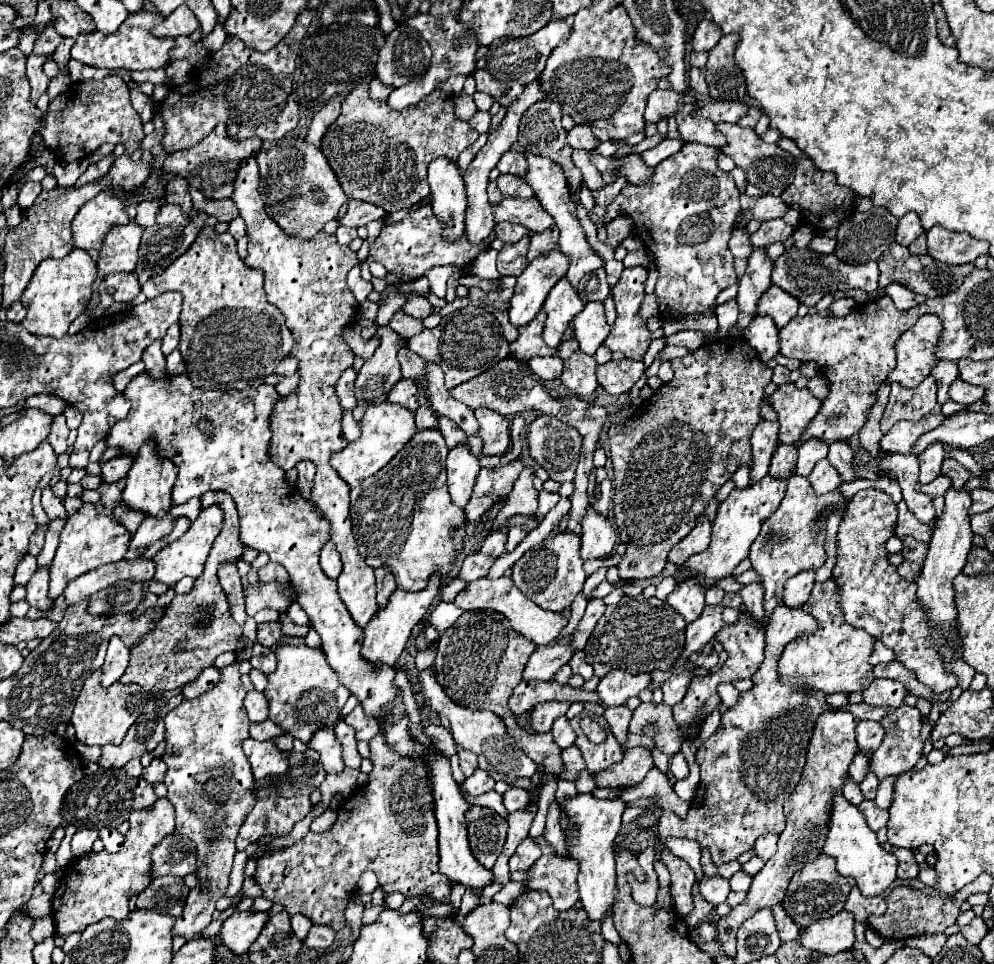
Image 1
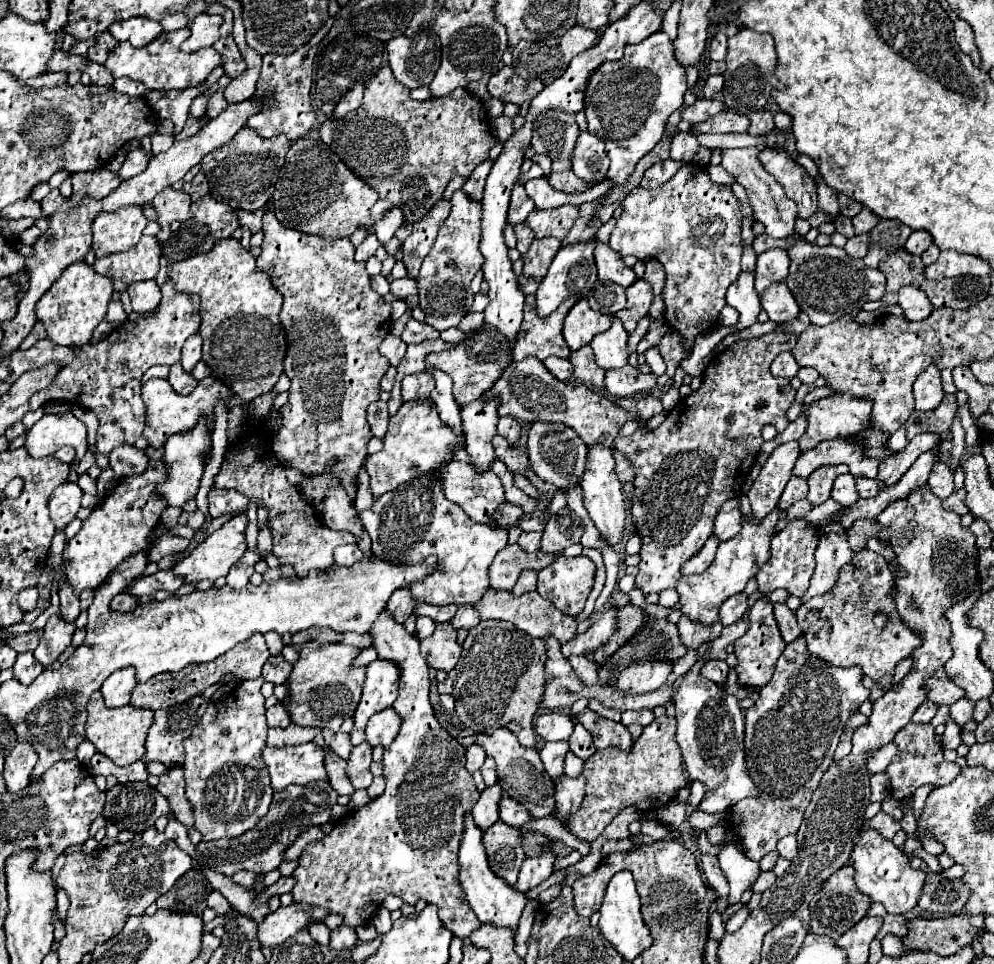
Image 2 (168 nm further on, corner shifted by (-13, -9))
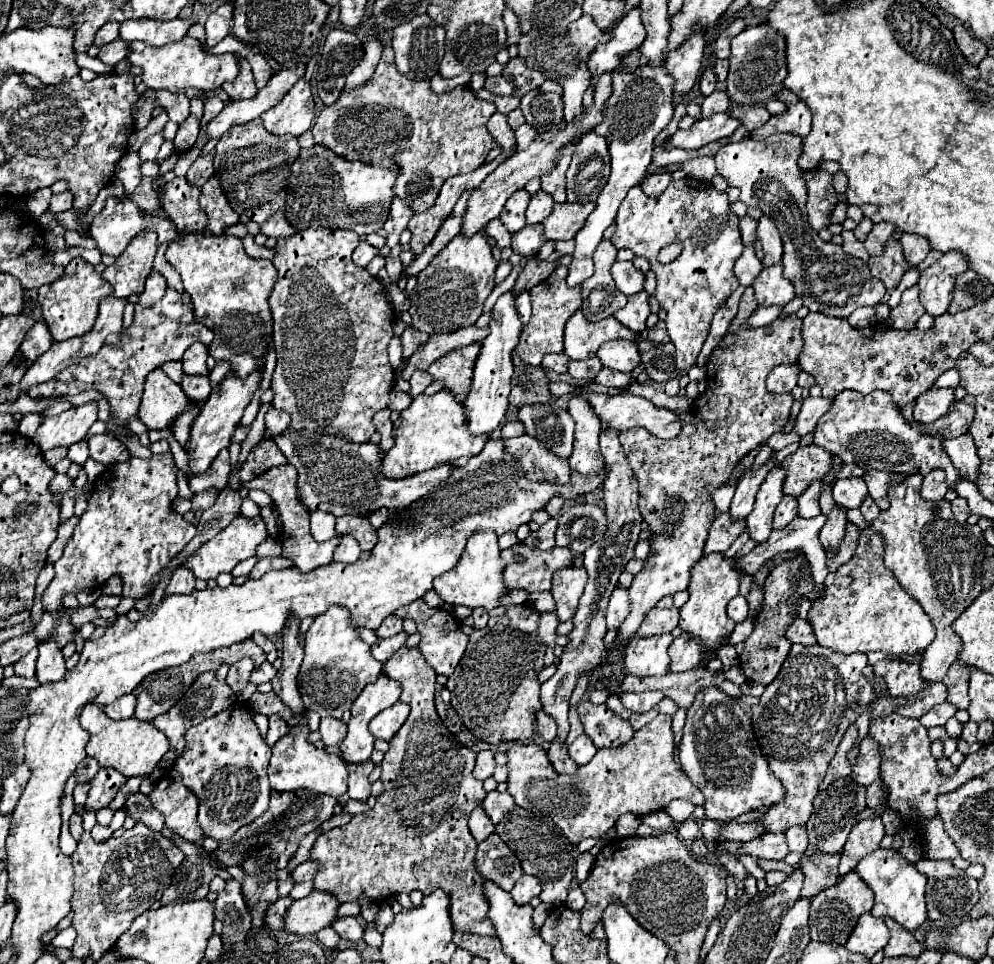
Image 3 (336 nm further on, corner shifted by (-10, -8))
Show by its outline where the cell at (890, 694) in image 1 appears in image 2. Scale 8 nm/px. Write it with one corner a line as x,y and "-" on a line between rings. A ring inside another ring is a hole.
925,700
925,702
917,708
917,712
913,714
913,722
931,722
933,716
937,714
937,710
939,710
937,704
933,704
931,700

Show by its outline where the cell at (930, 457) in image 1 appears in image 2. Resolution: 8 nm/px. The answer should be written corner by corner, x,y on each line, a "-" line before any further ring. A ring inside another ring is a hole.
939,460
939,462
933,464
933,470
929,474
929,486
931,486
933,494
939,496
941,500
953,494
953,490
955,490
953,472
951,472
951,468
945,462

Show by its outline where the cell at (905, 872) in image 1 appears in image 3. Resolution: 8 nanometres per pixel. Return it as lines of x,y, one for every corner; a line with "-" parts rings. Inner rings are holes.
920,859
916,863
916,869
920,873
928,875
926,883
926,907
928,907
928,919
938,921
942,925
956,923
972,911
972,907
978,903
978,881
968,877
962,869
952,867
950,861
932,861
932,859

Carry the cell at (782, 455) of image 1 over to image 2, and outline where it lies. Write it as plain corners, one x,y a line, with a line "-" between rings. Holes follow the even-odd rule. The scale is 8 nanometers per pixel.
791,476
791,480
785,486
785,492
783,492
781,500
779,500
779,510
781,512
789,510
789,506
793,506
797,500
803,500
805,496
807,496
807,480

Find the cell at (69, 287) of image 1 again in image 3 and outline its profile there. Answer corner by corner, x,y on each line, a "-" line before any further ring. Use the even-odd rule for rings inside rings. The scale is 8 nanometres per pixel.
80,257
72,259
66,265
64,275
60,279
56,279
50,285
42,285
38,289
38,303
42,307
42,317
54,341
64,341
90,331
90,327
98,317
98,303
110,295
112,295
110,283
106,283
106,279
102,279
102,275
96,273
96,269
90,263
86,263

